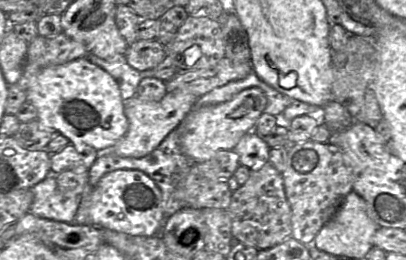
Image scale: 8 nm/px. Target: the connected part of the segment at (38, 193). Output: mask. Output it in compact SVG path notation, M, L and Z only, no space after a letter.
M56 174L31 187L33 201L30 212L40 218L72 223L80 205L82 195L65 196L58 188Z

